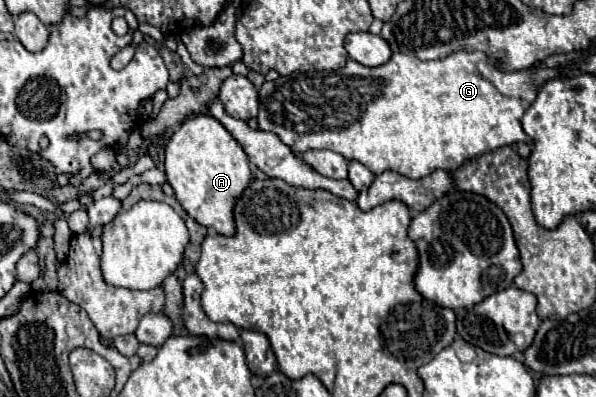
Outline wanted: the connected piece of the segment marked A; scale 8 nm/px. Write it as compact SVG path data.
M193 113L183 119L165 147L165 177L183 209L201 225L221 235L235 235L233 205L251 181L249 159L233 135L211 115Z

